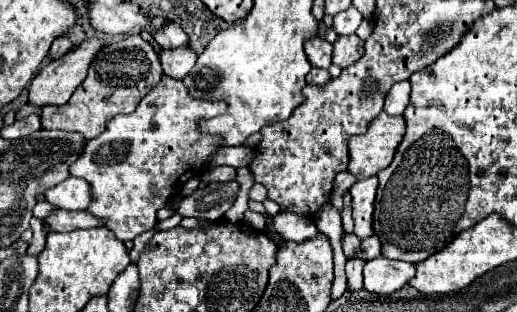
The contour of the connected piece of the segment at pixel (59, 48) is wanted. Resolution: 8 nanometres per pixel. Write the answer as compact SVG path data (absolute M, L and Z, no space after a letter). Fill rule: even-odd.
M63 35L63 37L57 37L55 41L53 41L53 45L51 45L51 51L49 51L49 55L55 59L55 57L61 57L65 51L69 51L71 49L71 39L67 37L67 35Z

